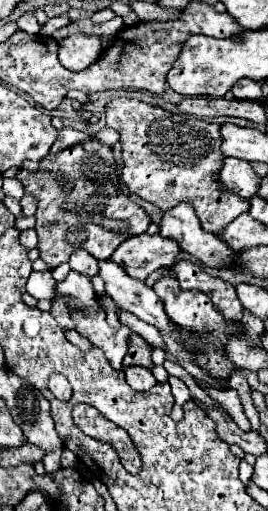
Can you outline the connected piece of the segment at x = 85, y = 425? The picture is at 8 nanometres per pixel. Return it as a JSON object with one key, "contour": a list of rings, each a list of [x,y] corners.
{"contour":[[[78,403],[72,409],[72,419],[76,427],[85,435],[94,437],[99,441],[110,443],[117,451],[124,468],[131,474],[137,474],[142,468],[142,462],[130,435],[108,421],[104,415],[98,413],[92,405]]]}

